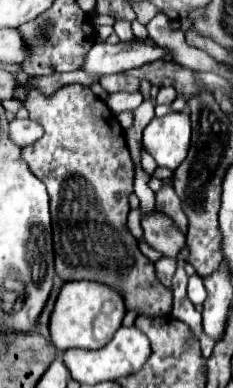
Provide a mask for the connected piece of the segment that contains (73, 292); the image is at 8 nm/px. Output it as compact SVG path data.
M80 280L80 282L66 282L58 294L52 318L50 318L50 336L58 350L70 348L88 348L96 350L112 340L116 330L122 326L126 314L126 306L122 294L108 284Z

